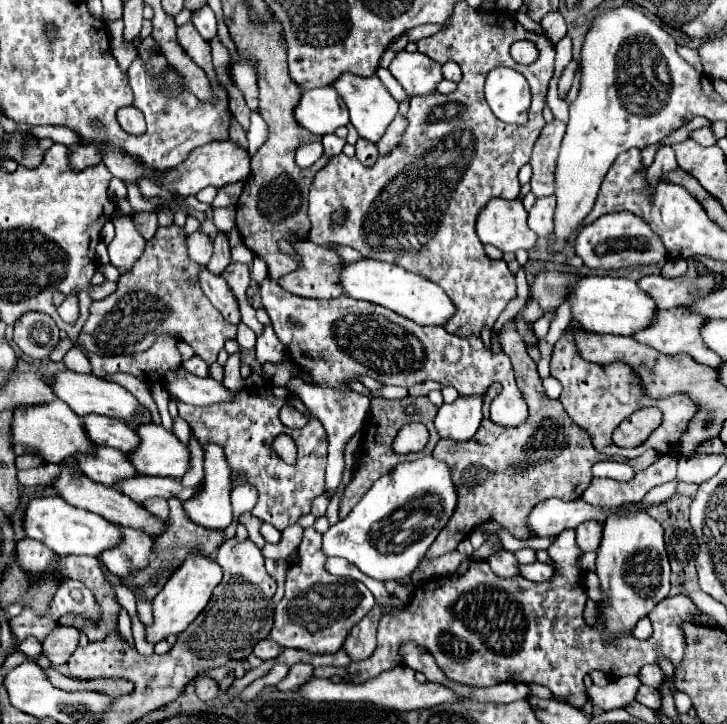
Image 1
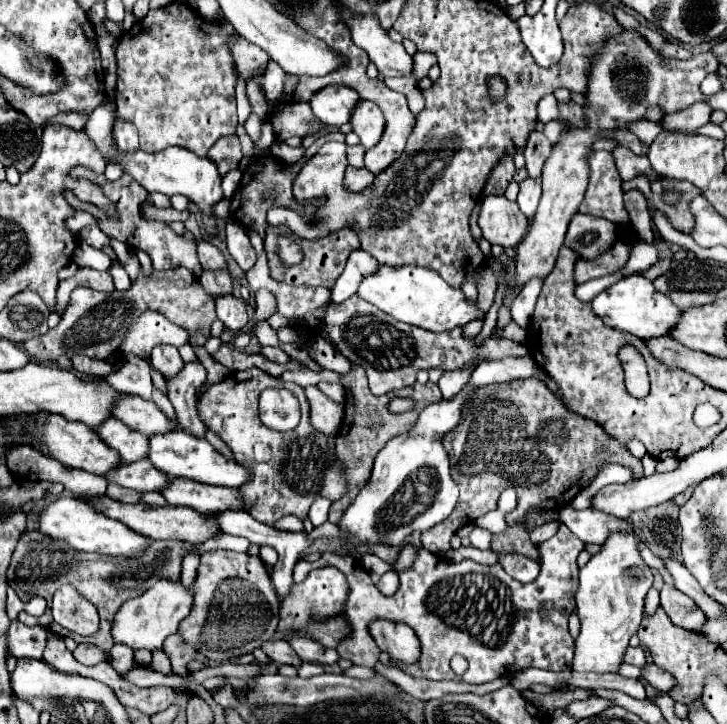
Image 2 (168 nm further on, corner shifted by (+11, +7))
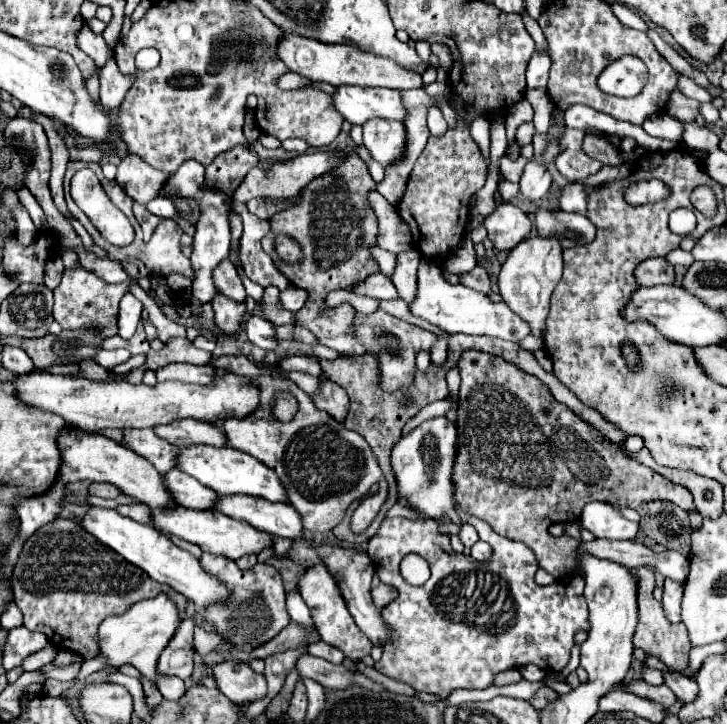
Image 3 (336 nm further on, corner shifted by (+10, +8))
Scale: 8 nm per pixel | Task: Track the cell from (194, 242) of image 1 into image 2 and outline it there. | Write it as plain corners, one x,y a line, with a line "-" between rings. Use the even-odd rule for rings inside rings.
197,243
197,255
199,255
199,261
201,261
201,267
203,269
211,269
211,271
225,271
227,269
227,259
223,257
223,253
211,245
211,243

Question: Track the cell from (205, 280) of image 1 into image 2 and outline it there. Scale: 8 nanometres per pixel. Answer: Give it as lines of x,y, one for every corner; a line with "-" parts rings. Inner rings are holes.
225,295
225,299
215,299
217,305
217,319
221,319
221,323
227,329
239,331
247,325
249,315
247,315
247,307
241,299
233,297
233,295

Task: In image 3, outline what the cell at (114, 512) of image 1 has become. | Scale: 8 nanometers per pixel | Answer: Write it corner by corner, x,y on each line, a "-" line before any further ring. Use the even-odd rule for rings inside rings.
178,506
178,510
154,510
152,524
160,534
178,536
186,542
198,544
204,552
222,554
232,560
236,560
244,554
258,554
262,548
272,546
270,534
264,534
246,522
232,520
220,512
214,512
214,510
190,510
190,508
182,508
182,506

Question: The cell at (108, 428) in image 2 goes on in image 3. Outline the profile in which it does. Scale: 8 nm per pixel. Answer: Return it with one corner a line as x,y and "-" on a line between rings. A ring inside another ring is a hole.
150,428
122,430
122,432
124,432
122,444
134,450
138,456
146,458
160,474
174,468
174,458
178,454
176,446
170,446
166,440
158,438

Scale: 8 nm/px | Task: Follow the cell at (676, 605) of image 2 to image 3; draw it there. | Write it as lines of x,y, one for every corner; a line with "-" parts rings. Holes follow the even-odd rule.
666,580
664,582
664,598
662,598
662,606
666,612
666,618
672,624
680,622
680,600
682,600
682,584
674,582
674,580

